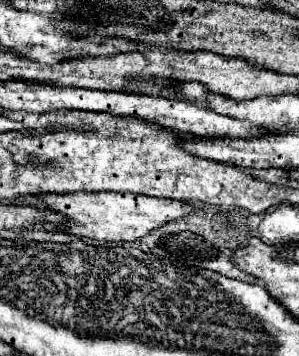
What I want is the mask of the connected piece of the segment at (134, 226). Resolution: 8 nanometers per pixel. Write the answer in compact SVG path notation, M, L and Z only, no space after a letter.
M73 193L73 195L39 195L41 201L49 205L49 209L61 213L67 217L67 223L63 229L67 233L73 233L77 237L91 237L101 241L137 241L143 239L143 235L151 233L153 229L159 229L163 223L171 223L175 219L187 217L195 211L191 203L185 201L167 201L167 199L155 199L155 197L143 197L135 193Z

